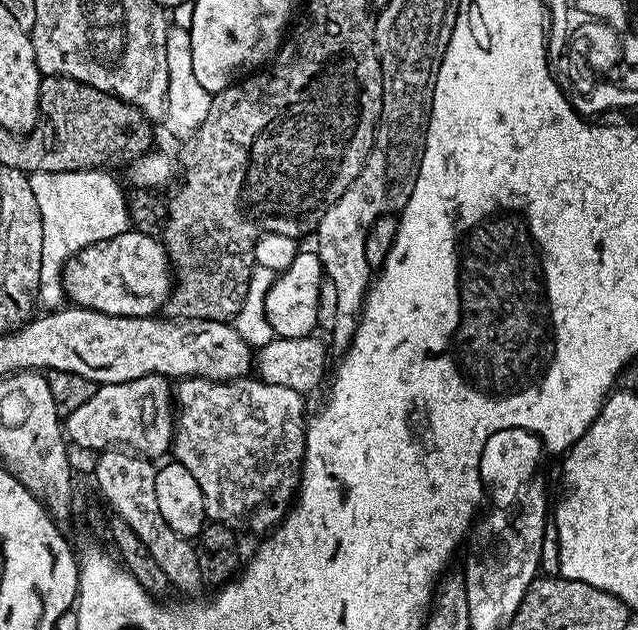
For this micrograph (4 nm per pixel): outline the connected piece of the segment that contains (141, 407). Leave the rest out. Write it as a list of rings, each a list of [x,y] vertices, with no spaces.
[[[165,375],[99,384],[87,404],[65,416],[64,433],[69,442],[95,452],[118,446],[152,461],[165,458],[173,446],[173,392]]]

